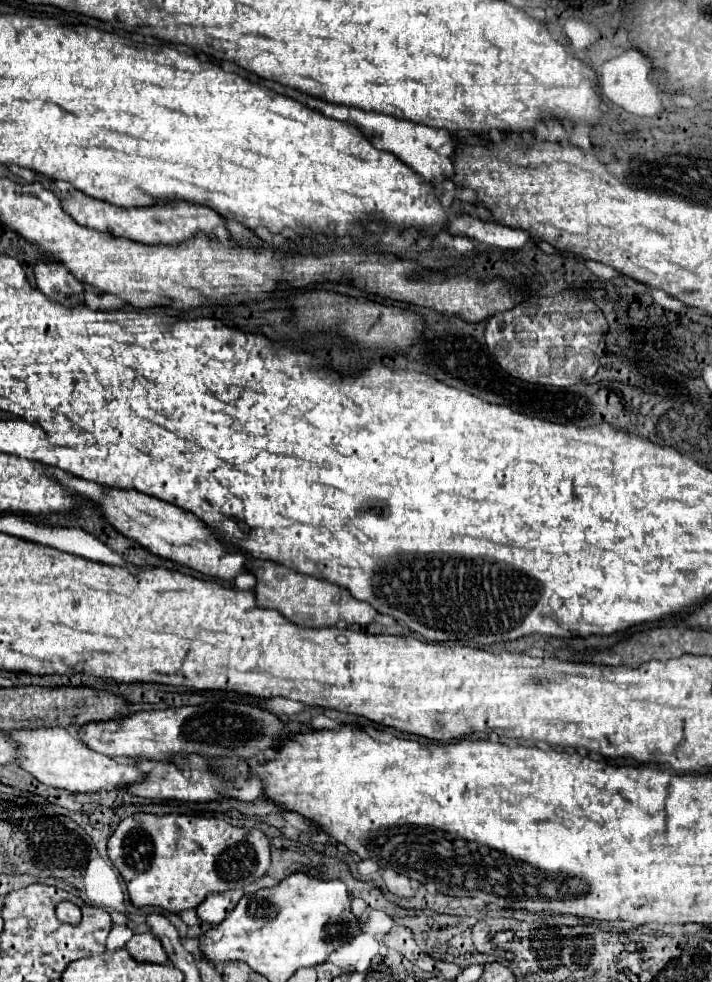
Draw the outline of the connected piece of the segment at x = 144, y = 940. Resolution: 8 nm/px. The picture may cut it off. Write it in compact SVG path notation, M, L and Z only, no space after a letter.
M135 934L127 942L129 954L139 962L155 962L155 964L169 964L169 956L163 952L163 944L153 934Z

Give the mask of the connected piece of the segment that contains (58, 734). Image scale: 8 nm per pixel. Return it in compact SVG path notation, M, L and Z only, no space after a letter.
M37 728L37 730L15 730L11 738L21 744L17 764L33 774L39 782L69 792L99 792L113 788L127 788L135 782L143 782L145 774L135 762L117 762L105 754L99 754L87 744L73 738L65 728Z

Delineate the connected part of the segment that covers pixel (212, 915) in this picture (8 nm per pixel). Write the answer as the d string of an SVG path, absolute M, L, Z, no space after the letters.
M233 890L233 892L221 892L221 894L211 894L207 896L207 900L203 900L203 904L199 904L197 908L197 916L203 922L209 924L219 924L221 920L225 920L225 916L237 906L237 902L241 900L245 892L243 890Z

